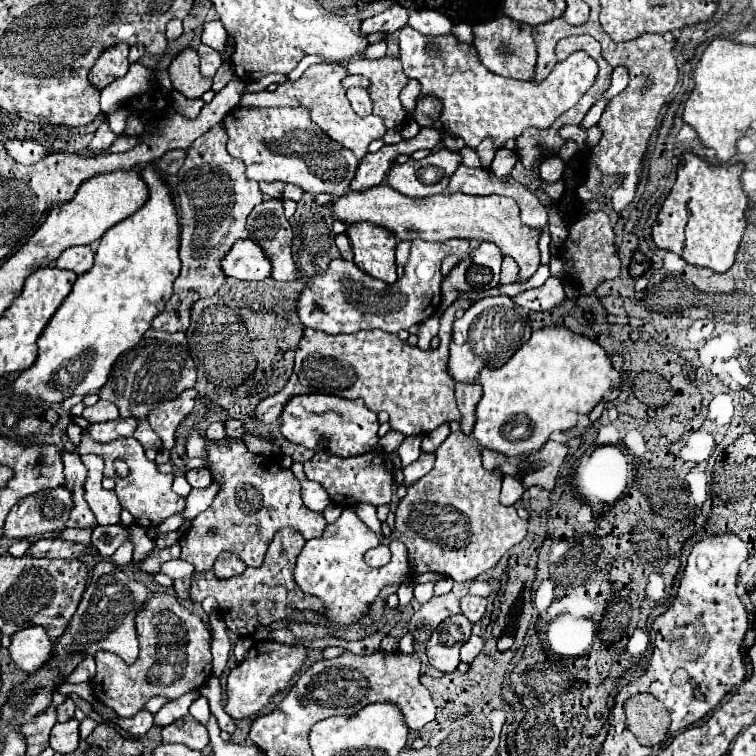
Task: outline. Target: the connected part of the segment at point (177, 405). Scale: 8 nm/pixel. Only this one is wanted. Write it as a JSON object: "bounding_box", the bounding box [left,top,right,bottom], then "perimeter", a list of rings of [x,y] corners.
{"bounding_box":[148,388,196,450],"perimeter":[[[190,388],[190,390],[184,390],[184,394],[180,394],[180,398],[156,404],[148,412],[148,422],[150,422],[152,430],[158,434],[158,438],[162,440],[164,448],[168,448],[168,450],[174,448],[174,444],[176,444],[174,432],[176,432],[178,424],[192,412],[194,400],[196,400],[196,390]]]}

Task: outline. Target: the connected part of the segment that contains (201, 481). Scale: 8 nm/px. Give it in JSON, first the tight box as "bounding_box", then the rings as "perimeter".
{"bounding_box":[186,468,212,488],"perimeter":[[[194,468],[186,474],[186,480],[190,482],[192,488],[208,488],[212,484],[212,474],[208,472],[208,468]]]}

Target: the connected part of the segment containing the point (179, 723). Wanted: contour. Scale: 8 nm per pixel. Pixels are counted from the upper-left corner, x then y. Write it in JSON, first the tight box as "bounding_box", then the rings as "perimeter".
{"bounding_box":[162,714,210,750],"perimeter":[[[190,714],[172,722],[170,726],[162,728],[162,740],[164,742],[178,742],[192,750],[204,750],[210,744],[206,726],[194,720]]]}

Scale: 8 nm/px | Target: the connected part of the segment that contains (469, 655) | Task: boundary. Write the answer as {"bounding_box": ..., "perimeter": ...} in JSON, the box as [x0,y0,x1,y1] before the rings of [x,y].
{"bounding_box":[460,634,484,662],"perimeter":[[[472,634],[470,640],[468,640],[468,642],[462,646],[462,650],[460,650],[460,660],[462,660],[462,662],[472,662],[472,660],[482,652],[482,648],[484,648],[484,640],[482,640],[480,636]]]}

